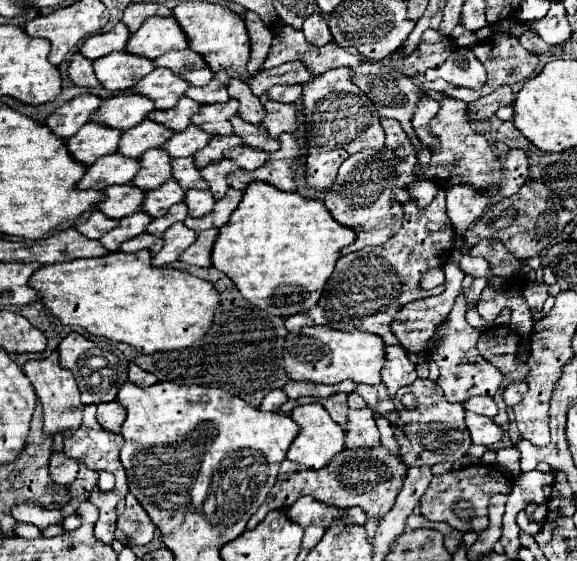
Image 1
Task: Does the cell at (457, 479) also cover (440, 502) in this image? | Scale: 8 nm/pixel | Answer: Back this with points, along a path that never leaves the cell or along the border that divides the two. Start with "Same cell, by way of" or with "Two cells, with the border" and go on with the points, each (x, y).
Same cell, by way of (444, 499)

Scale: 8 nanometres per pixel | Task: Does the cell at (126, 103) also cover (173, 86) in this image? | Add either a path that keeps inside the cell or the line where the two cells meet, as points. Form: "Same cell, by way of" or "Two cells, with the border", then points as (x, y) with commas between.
Two cells, with the border (131, 90), (137, 92), (138, 94), (143, 94), (144, 96), (150, 98), (150, 100), (153, 100), (155, 109)

